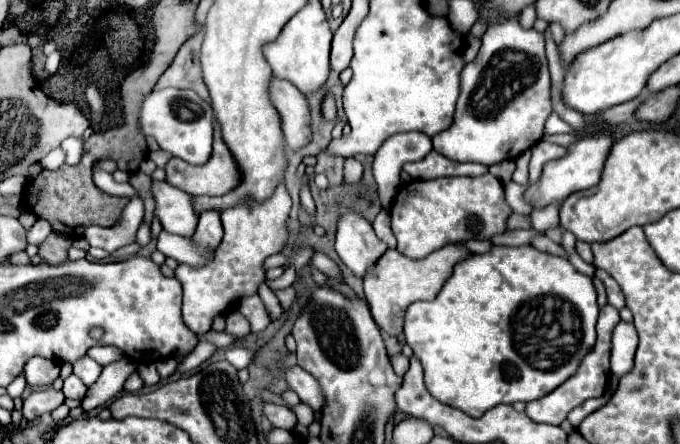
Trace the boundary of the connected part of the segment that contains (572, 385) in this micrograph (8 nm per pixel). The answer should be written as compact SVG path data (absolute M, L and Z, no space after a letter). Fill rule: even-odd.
M604 306L600 310L600 318L598 318L598 340L596 340L596 346L584 356L578 372L568 378L560 388L556 388L554 392L550 392L548 396L540 398L540 400L534 400L534 402L528 402L526 404L526 414L534 420L534 422L544 422L544 424L560 424L568 412L576 406L580 406L582 402L586 402L588 398L598 398L604 394L606 390L606 382L608 382L608 376L610 376L610 346L612 346L612 330L614 326L620 322L620 312L614 308L614 306Z

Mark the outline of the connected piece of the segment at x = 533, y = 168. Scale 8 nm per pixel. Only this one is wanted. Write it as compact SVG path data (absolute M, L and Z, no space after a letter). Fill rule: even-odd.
M540 140L536 146L532 146L532 160L530 160L530 184L536 184L542 176L542 168L546 162L550 160L556 160L560 156L564 156L564 150L562 146L556 146L556 144L550 144L546 140Z

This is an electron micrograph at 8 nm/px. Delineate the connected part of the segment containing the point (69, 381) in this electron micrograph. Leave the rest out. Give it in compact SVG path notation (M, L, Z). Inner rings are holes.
M68 376L66 380L64 380L64 388L62 388L62 392L64 392L64 396L66 398L84 398L86 396L86 386L84 386L84 382L78 378L78 376Z

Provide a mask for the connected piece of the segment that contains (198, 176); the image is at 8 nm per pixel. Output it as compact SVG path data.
M214 122L212 158L204 166L188 166L180 158L166 164L166 182L192 196L222 196L236 188L238 178L238 166L220 136L218 122Z

